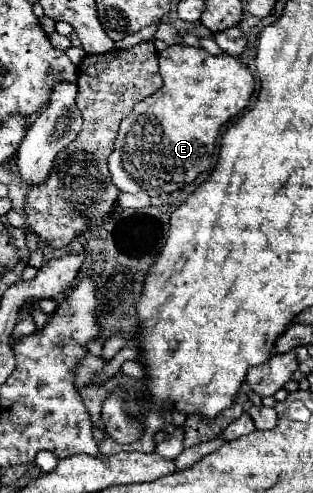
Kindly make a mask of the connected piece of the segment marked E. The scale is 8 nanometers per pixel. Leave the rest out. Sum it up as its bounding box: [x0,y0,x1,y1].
[108,44,254,196]

